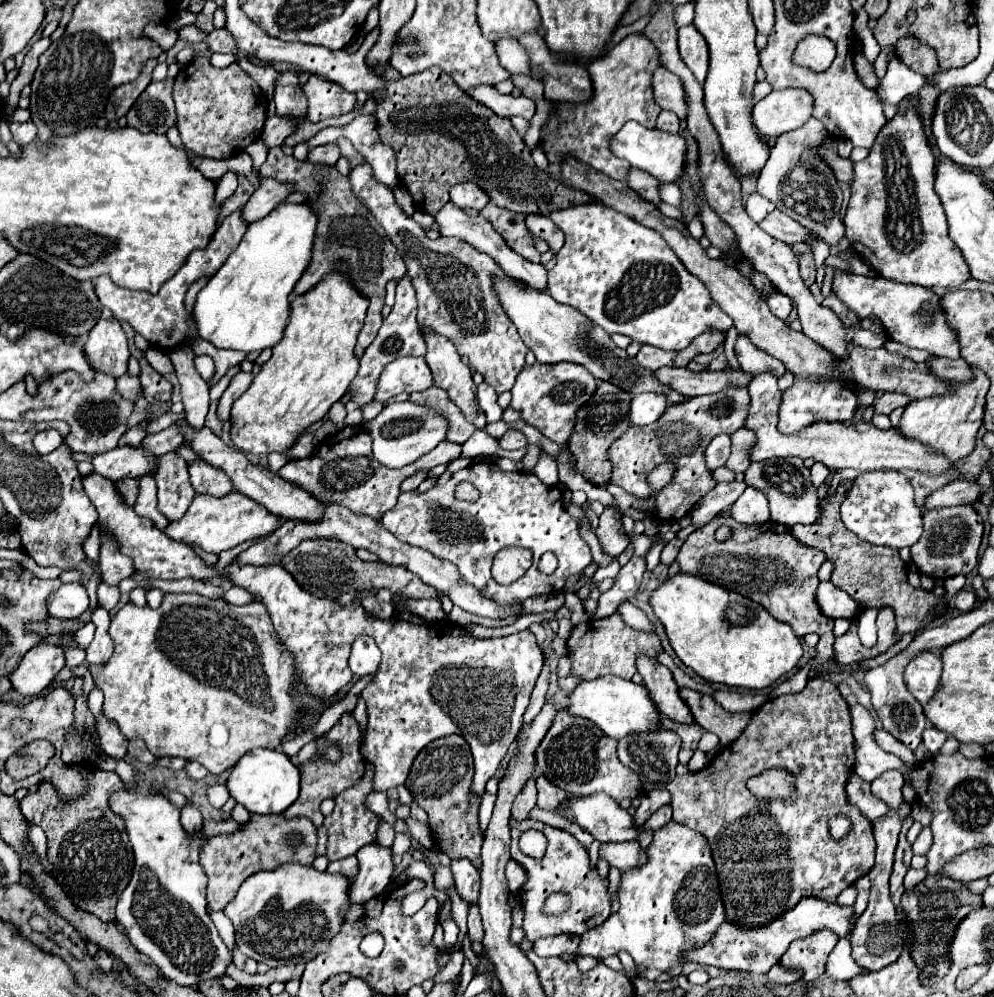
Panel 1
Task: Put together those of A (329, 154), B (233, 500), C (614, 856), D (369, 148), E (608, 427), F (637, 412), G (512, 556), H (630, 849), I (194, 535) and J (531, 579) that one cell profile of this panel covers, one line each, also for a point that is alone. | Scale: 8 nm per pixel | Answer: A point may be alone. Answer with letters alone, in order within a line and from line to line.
A
B I
C H
D
E
F
G
J

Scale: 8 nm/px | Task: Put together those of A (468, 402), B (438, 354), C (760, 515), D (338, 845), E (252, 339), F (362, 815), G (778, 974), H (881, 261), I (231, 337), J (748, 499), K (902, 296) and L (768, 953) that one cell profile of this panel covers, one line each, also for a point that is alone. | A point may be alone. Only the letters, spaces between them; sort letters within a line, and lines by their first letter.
A B
C J
D F
E I
G
H
K
L

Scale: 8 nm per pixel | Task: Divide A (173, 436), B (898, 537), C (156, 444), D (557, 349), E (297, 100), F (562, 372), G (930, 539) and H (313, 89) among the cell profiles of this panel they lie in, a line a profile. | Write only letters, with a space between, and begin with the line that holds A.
A C
B
D
E
F
G
H

